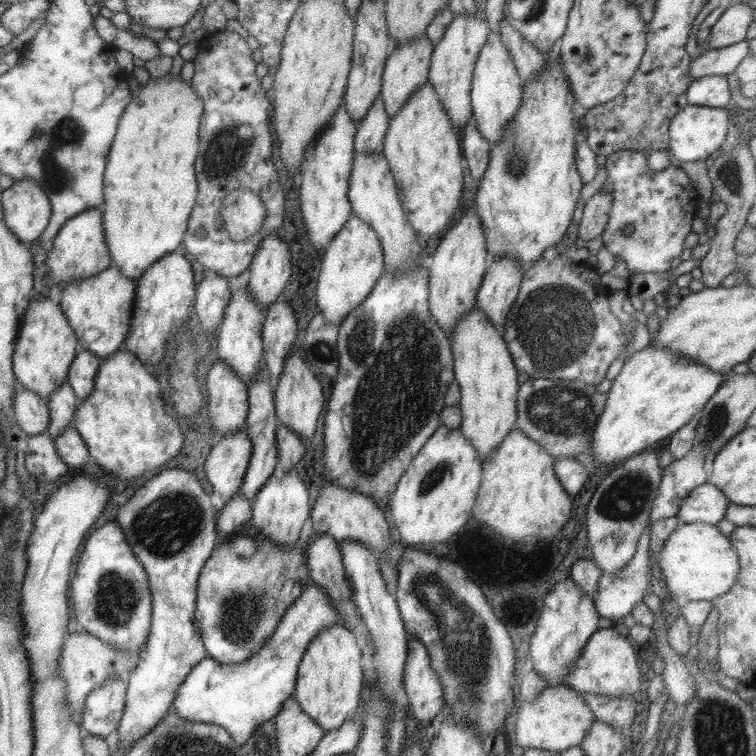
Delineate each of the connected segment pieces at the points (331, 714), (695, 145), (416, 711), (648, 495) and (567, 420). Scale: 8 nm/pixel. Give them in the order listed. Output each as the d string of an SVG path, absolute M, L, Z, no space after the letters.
M344 625L324 627L306 647L298 667L294 696L301 709L326 732L340 728L346 719L358 713L360 692L365 689L360 658L362 650L356 636Z
M687 105L674 115L669 127L670 150L681 162L705 160L712 152L718 150L727 139L728 131L732 128L729 111L726 108Z
M409 636L403 684L410 702L410 714L426 728L444 710L445 690L439 674L432 668L426 645Z
M646 448L631 455L622 466L610 470L592 496L586 514L589 545L592 548L592 560L607 576L617 573L630 562L637 551L639 538L649 526L653 502L663 477L663 469L658 461L656 450Z
M530 378L520 384L517 396L517 428L539 442L553 457L577 460L580 453L590 450L591 430L604 410L608 394L600 394L596 386L582 381Z

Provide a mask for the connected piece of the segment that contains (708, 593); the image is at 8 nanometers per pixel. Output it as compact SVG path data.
M704 522L678 525L667 536L657 554L657 560L665 576L667 588L673 599L679 602L712 601L726 594L735 583L740 568L738 553L727 535L722 534L716 525Z

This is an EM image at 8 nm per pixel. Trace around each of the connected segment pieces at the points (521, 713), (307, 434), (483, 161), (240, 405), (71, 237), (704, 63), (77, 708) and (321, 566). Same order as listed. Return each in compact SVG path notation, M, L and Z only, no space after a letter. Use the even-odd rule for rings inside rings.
M566 684L547 686L531 701L521 700L514 717L515 737L519 746L523 749L543 748L554 752L580 745L588 727L596 719L584 702L582 693L576 692Z
M292 350L292 354L285 361L280 380L278 380L278 388L274 392L276 412L279 421L293 428L306 442L311 442L314 432L316 432L316 424L318 424L318 416L324 410L326 398L322 391L322 384L316 378L316 374L308 368L305 358L300 356L298 350Z
M474 115L470 116L468 124L463 128L464 137L462 139L462 152L464 152L464 158L468 161L468 168L471 170L471 176L478 181L479 176L483 176L487 169L488 163L490 162L490 153L492 144L482 134L482 131L476 126L476 120Z
M216 361L206 381L207 408L213 429L222 437L246 427L249 411L248 386L240 375L224 361Z
M99 207L85 210L67 220L58 231L52 250L47 251L45 264L52 272L55 280L50 287L54 294L62 285L69 283L73 278L83 279L91 277L112 266L112 257L108 248L104 232L103 212Z
M744 39L724 48L714 48L690 61L689 75L694 79L704 76L725 76L732 74L742 59L749 54L749 40Z
M81 628L71 633L68 632L59 658L59 669L57 670L59 675L66 681L67 692L65 692L65 695L69 705L73 708L75 714L73 719L79 725L82 722L84 703L88 693L110 679L122 679L128 683L128 674L136 668L139 659L138 656L130 656L127 652L121 652L119 648L115 648L114 644L108 644L87 631L83 635L80 633L84 633ZM122 674L126 674L126 679Z
M314 533L313 541L310 543L307 552L307 563L310 569L309 578L318 586L321 586L321 588L325 588L325 592L328 593L332 605L336 607L343 624L346 624L346 626L362 626L363 618L352 600L353 592L346 578L343 554L341 553L339 543L328 533Z

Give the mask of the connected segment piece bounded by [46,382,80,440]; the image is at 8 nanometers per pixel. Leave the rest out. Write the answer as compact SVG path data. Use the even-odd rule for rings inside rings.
M64 382L58 390L54 390L50 394L50 398L46 401L51 423L47 433L55 440L55 438L74 420L76 407L79 405L79 400L70 388L68 382Z

